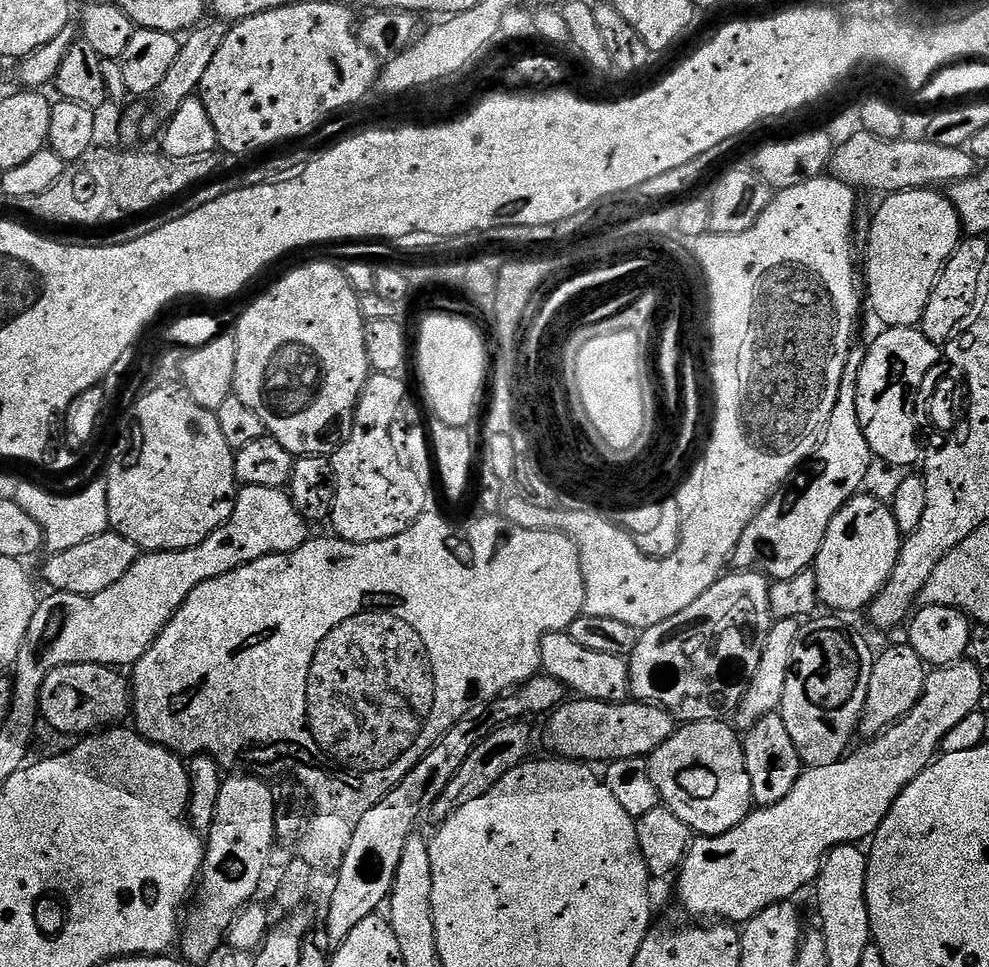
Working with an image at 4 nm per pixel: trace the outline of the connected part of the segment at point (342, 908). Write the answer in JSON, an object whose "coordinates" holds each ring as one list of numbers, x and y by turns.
{"coordinates":[[468,722,455,724,451,730,441,736,432,749,409,770,400,783,395,784,381,800,366,814,355,821,350,844,346,846,345,856,341,860,339,871,335,873,336,885,332,888,332,897,328,900,328,921,324,924,324,936,339,946,350,938,350,932,366,918,377,915,385,907,392,895,394,874,402,858,402,850,408,837,413,835,416,819,420,811,425,811,446,790,450,778,462,766,478,739,478,732]]}

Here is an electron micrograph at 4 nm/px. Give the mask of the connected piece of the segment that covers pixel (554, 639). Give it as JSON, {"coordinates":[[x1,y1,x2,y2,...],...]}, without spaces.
{"coordinates":[[567,631,548,632,540,643,540,667,561,684,572,688,577,697,586,700,620,702,629,695,628,662,623,655,614,652,590,650,568,635]]}

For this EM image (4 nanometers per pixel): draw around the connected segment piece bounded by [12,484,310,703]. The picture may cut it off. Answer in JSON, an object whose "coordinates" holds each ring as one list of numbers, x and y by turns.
{"coordinates":[[257,484,243,485,236,493,236,505,230,514,230,518,220,528,216,528,209,536,200,544,195,544,192,548,179,548,176,552,149,552,137,555,136,561,130,570,126,570,126,574,122,578,118,578,118,582,104,589,104,591,92,596,78,596,66,592,52,592,49,597,44,599,37,605,34,618,31,619,30,627,26,630,26,636,22,642,22,649,19,650,19,656,12,667,12,703,20,700,29,700,29,696,39,698,41,686,45,680,45,676,52,669,62,667,64,665,78,664,100,664,102,666,115,667,118,664,128,664,127,666,135,666,140,659,146,654,146,650,160,637,160,631,165,628,168,621,172,619,172,615,186,602,186,598,198,585,207,580,213,580,219,576,224,576,228,572,233,572,236,568,242,567,244,564,249,564,255,560,261,560,264,556,281,556,284,552,293,552,298,550,310,538,308,532,309,525,298,514,298,510,294,506,291,496,287,491,278,488,267,488,266,486,258,486]]}

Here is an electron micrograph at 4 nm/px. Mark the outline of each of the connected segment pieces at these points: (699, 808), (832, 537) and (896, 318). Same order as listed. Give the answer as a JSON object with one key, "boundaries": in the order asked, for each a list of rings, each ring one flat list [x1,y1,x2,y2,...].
{"boundaries":[[[723,719,693,720,677,727,672,737,653,750,648,760,650,778,660,795,663,807,666,807,683,822,685,829,692,828,701,837,721,836,734,826,738,826,753,811,750,774,744,761,744,746,741,737,736,737,737,729]],[[857,494,842,505,822,538,814,571,819,603,840,612,856,612,868,605,892,577,900,557,902,533,891,507,872,496]],[[911,188,908,192,893,192,885,195,884,200,880,204,880,209,874,212,872,217,872,225,869,228,869,238,866,245,868,252,868,292,866,288,866,304,872,307,872,312,881,320,881,325,884,328,915,328,920,323,920,319,924,317,926,310,926,302,930,302,930,294,934,290,936,280,940,277,940,271,944,268,944,263,947,262,954,254,954,250,959,246,962,239,962,229,960,226,960,215,954,210,951,200,947,195,938,193,939,191,932,188]]]}

